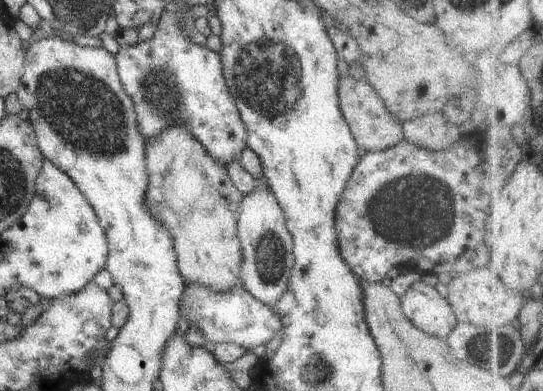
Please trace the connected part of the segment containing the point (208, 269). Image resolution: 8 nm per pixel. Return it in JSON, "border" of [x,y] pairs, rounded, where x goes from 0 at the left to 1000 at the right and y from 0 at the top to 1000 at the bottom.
{"border":[[[335,317],[306,327],[298,343],[267,371],[274,473],[267,494],[271,529],[285,558],[309,586],[317,611],[330,698],[341,721],[357,721],[398,752],[449,734],[442,711],[448,673],[446,637],[438,609],[438,514],[448,504],[422,453],[414,425],[374,381],[374,373]]]}

